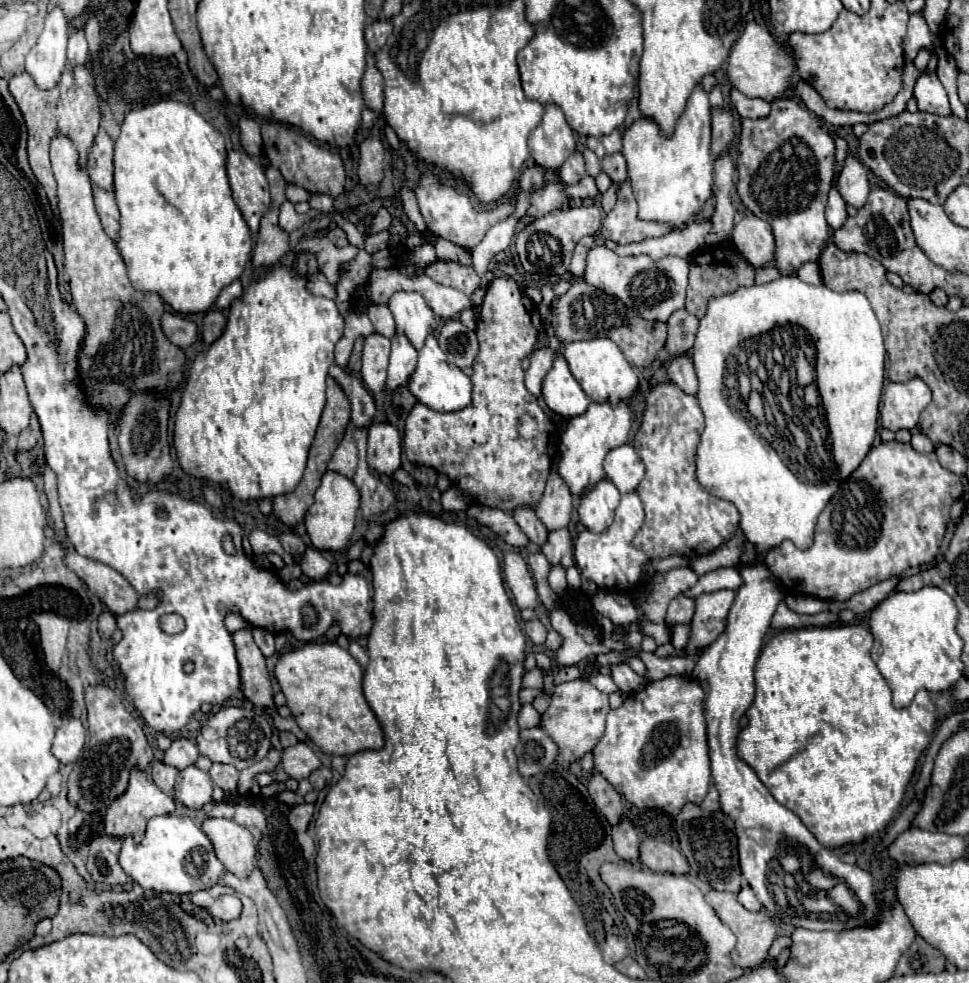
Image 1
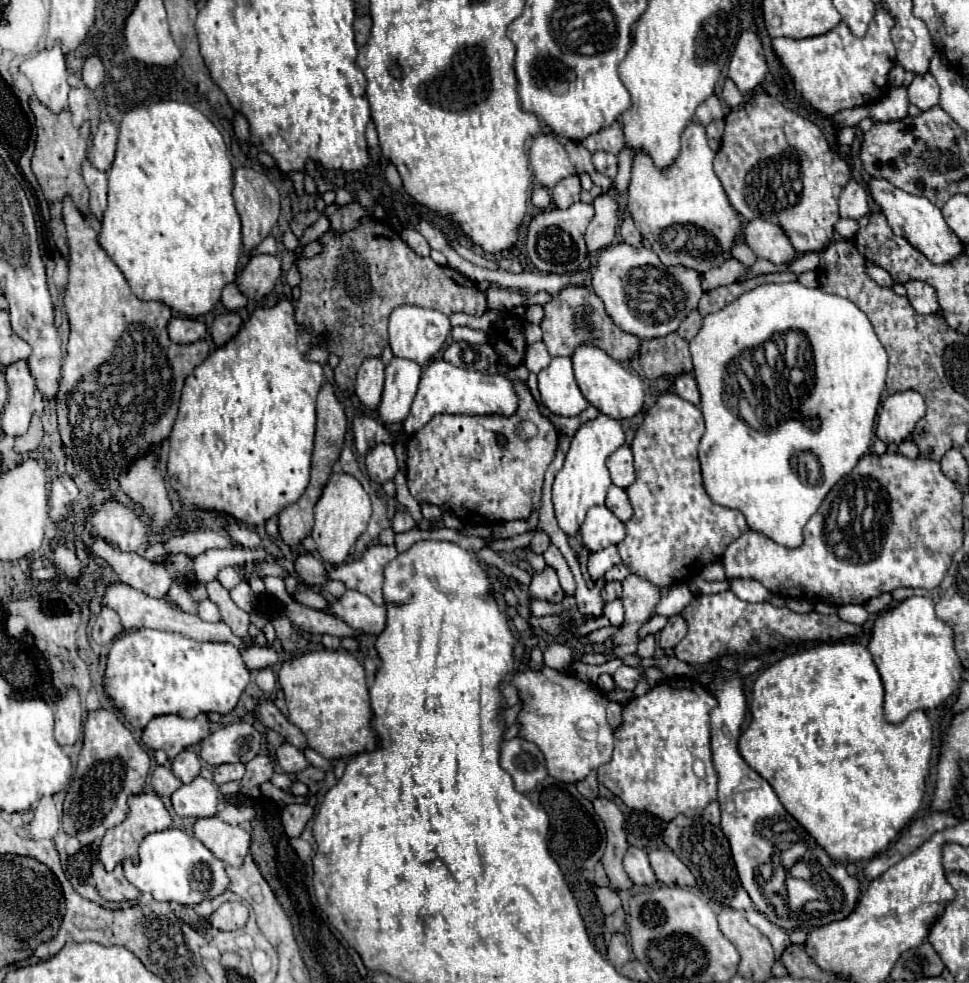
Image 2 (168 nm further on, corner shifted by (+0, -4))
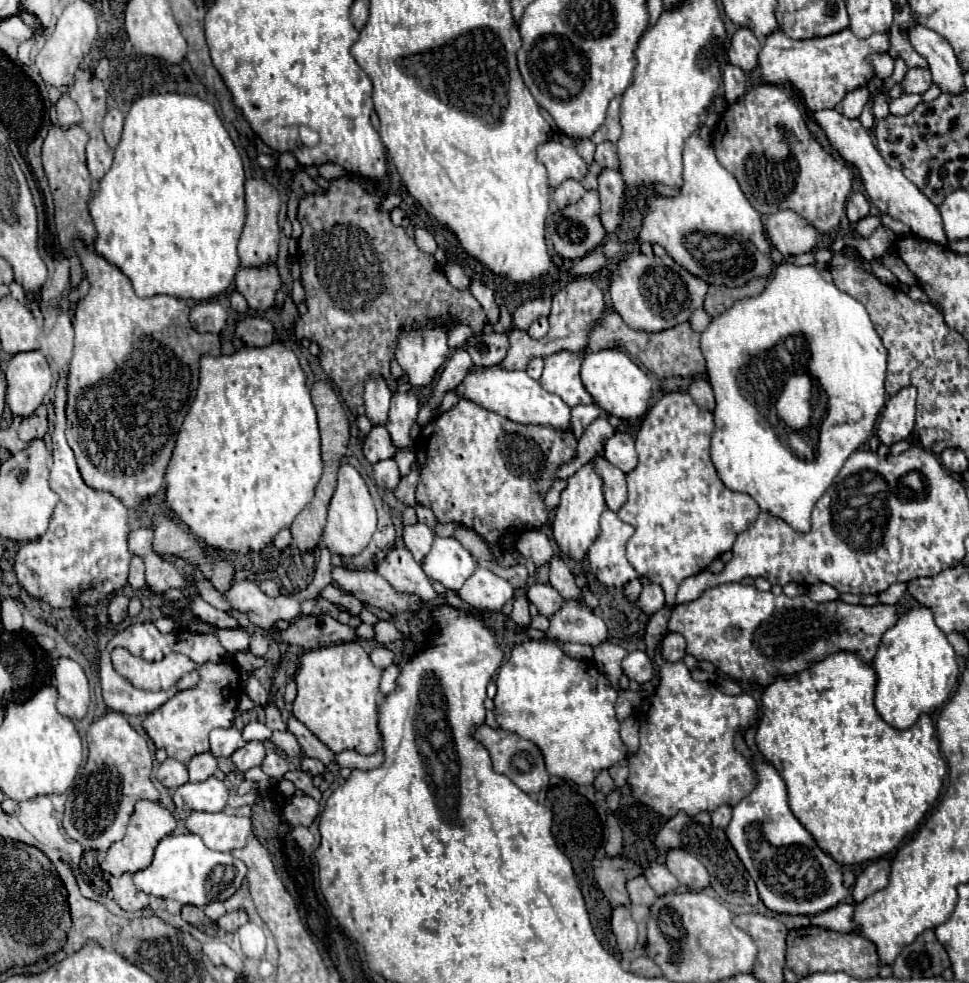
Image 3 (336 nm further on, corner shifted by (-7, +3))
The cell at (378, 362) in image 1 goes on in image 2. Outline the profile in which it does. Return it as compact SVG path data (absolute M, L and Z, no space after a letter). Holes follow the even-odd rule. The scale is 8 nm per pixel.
M379 356L367 358L359 372L357 372L357 386L355 394L361 400L361 404L369 410L375 410L381 402L381 392L383 392L383 370L385 364Z

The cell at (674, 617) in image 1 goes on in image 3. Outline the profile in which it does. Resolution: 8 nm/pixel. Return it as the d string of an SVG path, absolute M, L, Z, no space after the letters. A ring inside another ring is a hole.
M668 633L662 641L662 655L666 661L682 661L686 655L686 641L680 633Z

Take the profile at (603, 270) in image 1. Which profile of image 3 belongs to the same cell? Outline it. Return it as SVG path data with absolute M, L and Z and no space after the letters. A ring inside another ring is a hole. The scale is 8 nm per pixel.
M640 251L630 253L612 275L610 295L612 309L624 319L624 323L636 331L658 333L690 319L692 311L700 309L708 285L690 275L672 257L648 257Z

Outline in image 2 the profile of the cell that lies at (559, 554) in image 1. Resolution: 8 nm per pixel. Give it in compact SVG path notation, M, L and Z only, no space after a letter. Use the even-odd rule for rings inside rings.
M551 566L533 574L529 590L531 590L533 598L539 598L539 600L547 600L547 602L555 602L555 604L559 604L563 600L563 588L559 586L559 578L557 578L555 570L551 570Z

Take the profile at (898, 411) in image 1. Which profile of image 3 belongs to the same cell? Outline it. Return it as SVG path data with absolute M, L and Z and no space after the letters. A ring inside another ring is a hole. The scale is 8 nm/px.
M904 387L896 395L892 395L880 415L878 423L878 439L884 445L892 445L896 441L908 439L914 429L914 413L916 413L916 389Z

